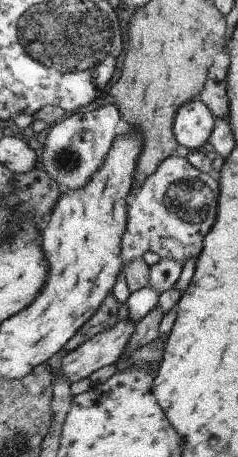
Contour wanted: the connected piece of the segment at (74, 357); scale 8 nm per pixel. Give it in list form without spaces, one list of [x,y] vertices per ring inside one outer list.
[[[121,315],[114,326],[93,335],[86,342],[83,342],[75,351],[69,351],[65,355],[61,352],[55,354],[51,360],[45,362],[53,370],[54,375],[62,375],[70,384],[88,378],[99,368],[116,364],[126,350],[126,345],[130,342],[134,332],[134,322],[127,316]]]

